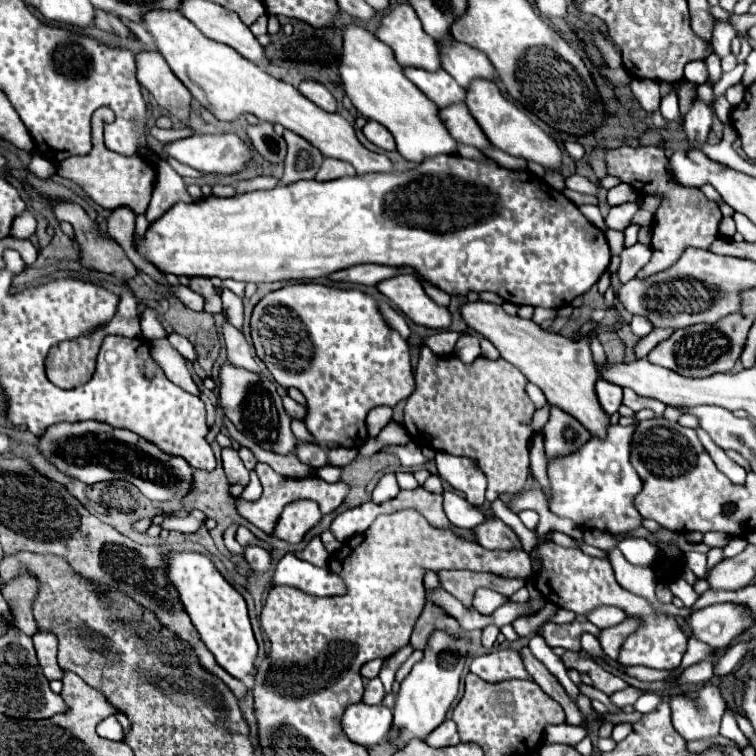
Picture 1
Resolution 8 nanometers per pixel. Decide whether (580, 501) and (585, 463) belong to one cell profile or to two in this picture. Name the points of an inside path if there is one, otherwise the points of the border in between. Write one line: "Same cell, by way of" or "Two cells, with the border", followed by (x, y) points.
Same cell, by way of (573, 497)

